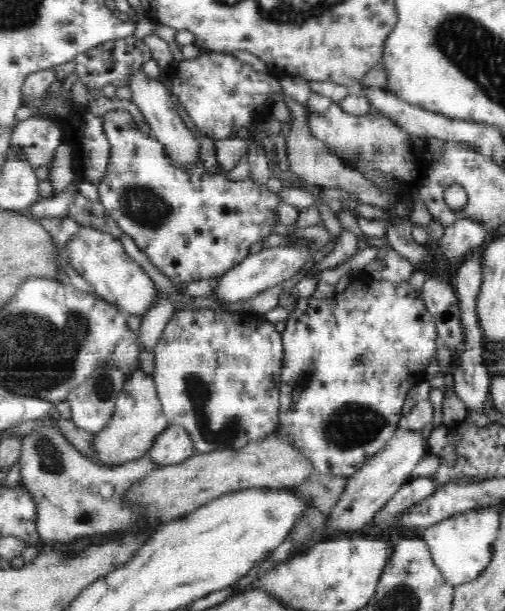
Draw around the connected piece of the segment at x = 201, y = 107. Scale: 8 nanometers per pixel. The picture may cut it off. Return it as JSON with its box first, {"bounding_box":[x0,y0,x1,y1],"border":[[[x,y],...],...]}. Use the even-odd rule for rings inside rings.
{"bounding_box":[167,51,282,141],"border":[[[202,51],[196,59],[174,62],[167,70],[172,92],[201,133],[215,141],[229,137],[236,129],[253,121],[253,113],[263,109],[271,94],[282,94],[280,81],[243,63],[239,54]]]}

